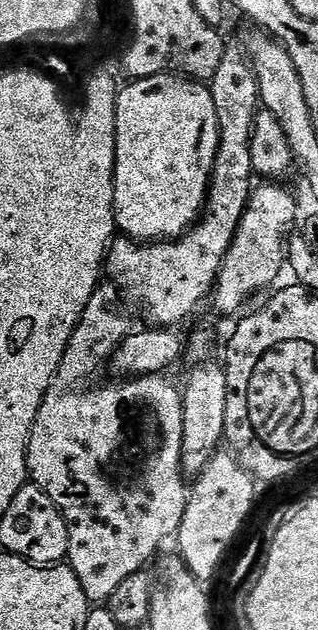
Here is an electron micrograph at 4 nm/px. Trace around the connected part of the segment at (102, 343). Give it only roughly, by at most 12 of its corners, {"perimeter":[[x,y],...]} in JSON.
{"perimeter":[[96,286],[30,482],[95,605],[179,530],[182,390],[91,383],[129,334]]}

